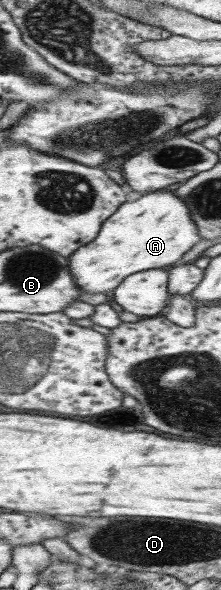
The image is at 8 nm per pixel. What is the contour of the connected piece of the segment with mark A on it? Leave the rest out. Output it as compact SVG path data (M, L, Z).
M173 191L132 196L107 217L98 235L67 256L67 268L82 293L113 291L126 276L147 269L168 269L200 241L189 207Z

